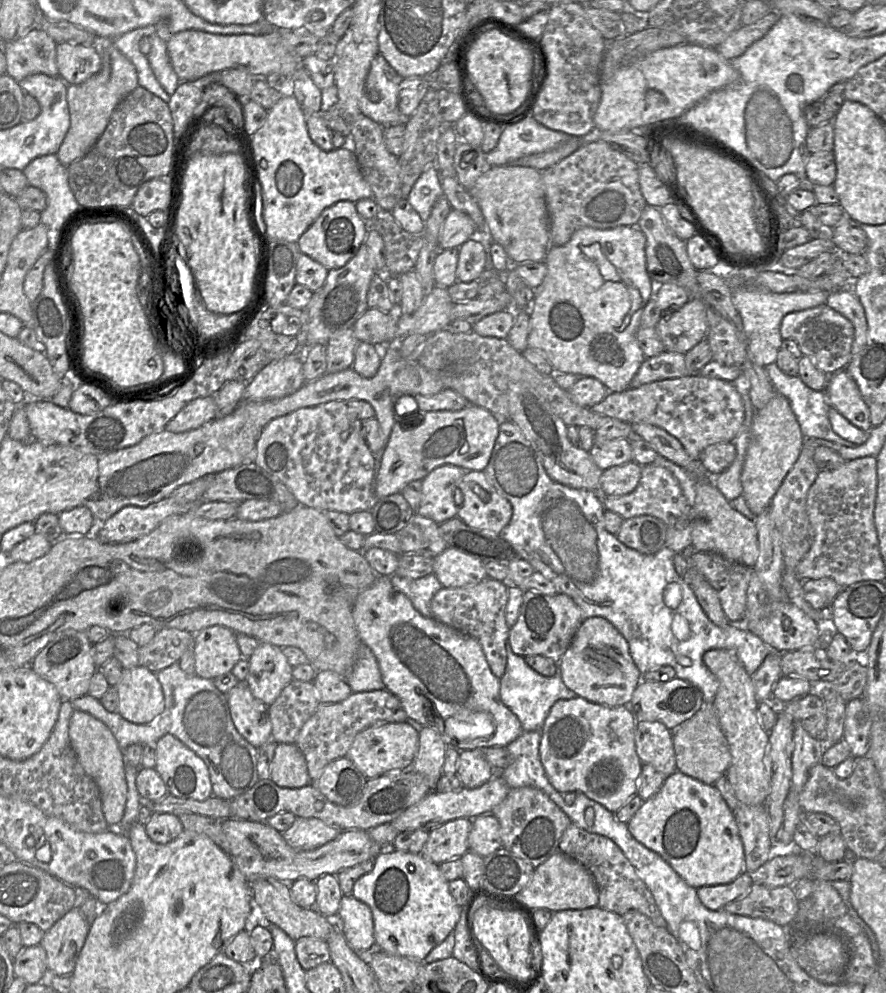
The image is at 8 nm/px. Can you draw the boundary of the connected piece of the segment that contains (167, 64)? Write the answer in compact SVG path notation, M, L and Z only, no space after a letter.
M154 33L150 36L151 49L147 54L149 65L162 88L171 97L180 84L180 79L173 70L167 51L166 35Z

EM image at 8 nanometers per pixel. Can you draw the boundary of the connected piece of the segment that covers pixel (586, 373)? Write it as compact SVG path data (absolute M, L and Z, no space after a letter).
M617 226L610 229L581 227L571 236L570 240L562 245L551 245L545 257L547 273L541 286L535 290L530 312L530 333L528 347L541 351L551 363L555 373L576 374L580 377L593 377L602 382L609 392L623 392L630 388L631 381L645 361L646 357L638 343L637 332L641 327L641 316L645 306L654 296L656 285L650 278L646 268L645 254L646 237L637 226Z

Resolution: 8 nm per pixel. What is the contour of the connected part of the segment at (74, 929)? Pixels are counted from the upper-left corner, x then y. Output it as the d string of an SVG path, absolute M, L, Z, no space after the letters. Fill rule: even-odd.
M75 906L44 933L40 944L47 955L48 977L71 977L89 929L80 908Z

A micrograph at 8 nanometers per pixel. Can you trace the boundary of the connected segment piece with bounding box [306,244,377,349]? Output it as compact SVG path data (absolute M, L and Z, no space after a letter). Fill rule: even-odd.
M365 244L361 245L345 266L329 270L324 285L313 292L306 307L309 316L307 349L315 344L326 344L331 335L337 331L354 327L358 318L368 309L367 294L376 273Z

